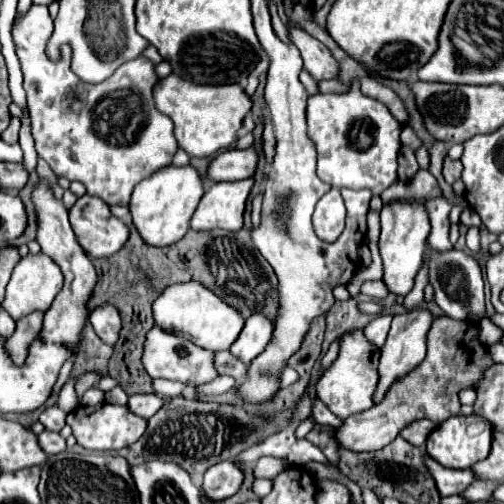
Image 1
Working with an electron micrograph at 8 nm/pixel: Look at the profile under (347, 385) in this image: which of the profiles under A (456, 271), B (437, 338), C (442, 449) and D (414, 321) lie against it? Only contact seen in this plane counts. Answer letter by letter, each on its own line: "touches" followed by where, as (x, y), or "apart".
A: apart
B: touches (359, 412)
C: apart
D: touches (379, 377)

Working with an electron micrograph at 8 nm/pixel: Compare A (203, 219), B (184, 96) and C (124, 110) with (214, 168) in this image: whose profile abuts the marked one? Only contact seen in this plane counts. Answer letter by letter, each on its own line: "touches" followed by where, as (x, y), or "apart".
A: touches (230, 181)
B: touches (221, 151)
C: apart

